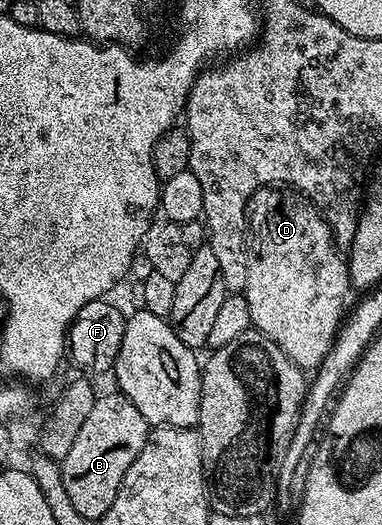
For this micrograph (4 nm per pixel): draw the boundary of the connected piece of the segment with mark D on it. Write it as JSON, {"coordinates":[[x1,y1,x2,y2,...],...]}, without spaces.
{"coordinates":[[279,185,263,186,252,194,246,214,248,271,242,291,246,304,250,304,250,320,255,329,274,340,293,364,305,372,315,372,325,365,346,314,344,301,348,298,350,279,347,261,342,254,340,258,339,252,323,213,303,194]]}

